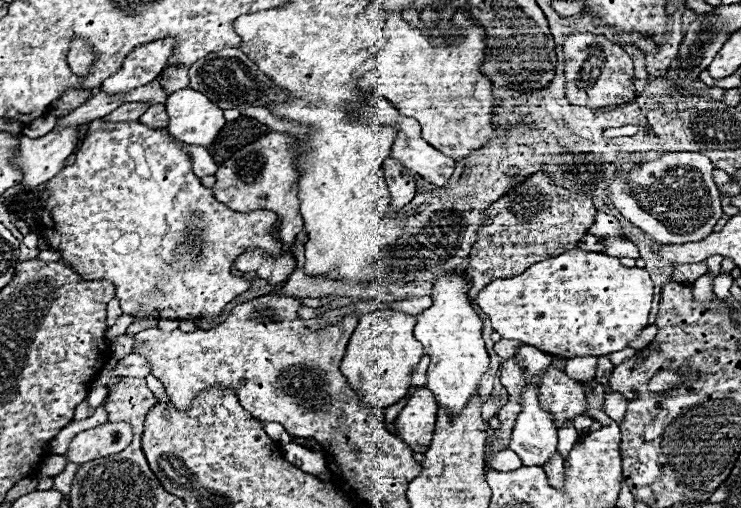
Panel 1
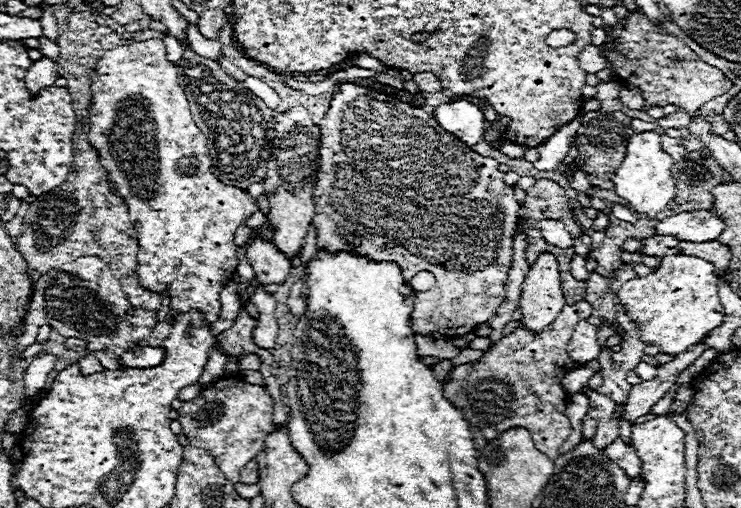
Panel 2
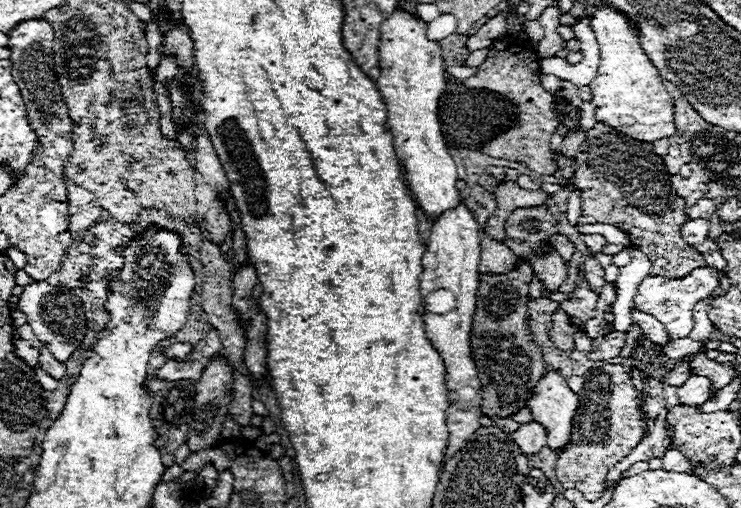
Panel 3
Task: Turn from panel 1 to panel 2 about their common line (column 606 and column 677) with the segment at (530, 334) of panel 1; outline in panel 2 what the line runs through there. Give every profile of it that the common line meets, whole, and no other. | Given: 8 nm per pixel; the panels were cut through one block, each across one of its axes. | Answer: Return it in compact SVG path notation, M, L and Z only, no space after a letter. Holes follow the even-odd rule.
M686 254L664 256L658 270L652 270L646 278L628 280L620 288L618 300L642 328L642 342L656 344L666 354L680 354L722 324L724 308L718 296L718 282L720 276L706 260Z

